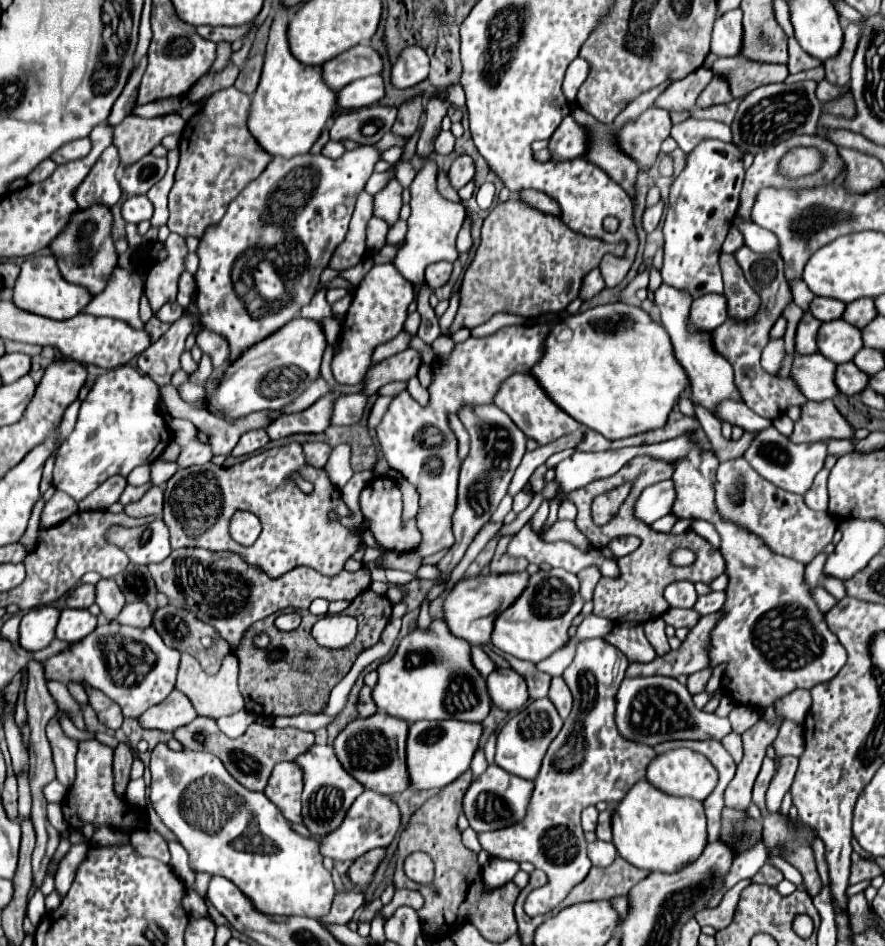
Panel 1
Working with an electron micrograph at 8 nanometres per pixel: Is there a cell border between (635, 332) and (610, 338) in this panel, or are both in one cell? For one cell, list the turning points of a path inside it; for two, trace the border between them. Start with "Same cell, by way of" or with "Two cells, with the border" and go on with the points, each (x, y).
Same cell, by way of (622, 337)

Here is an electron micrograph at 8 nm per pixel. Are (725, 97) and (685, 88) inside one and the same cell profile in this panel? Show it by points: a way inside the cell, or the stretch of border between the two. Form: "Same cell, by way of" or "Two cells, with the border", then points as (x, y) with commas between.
Two cells, with the border (697, 106), (697, 98), (701, 95), (701, 92), (708, 86), (708, 83), (713, 79), (713, 75)

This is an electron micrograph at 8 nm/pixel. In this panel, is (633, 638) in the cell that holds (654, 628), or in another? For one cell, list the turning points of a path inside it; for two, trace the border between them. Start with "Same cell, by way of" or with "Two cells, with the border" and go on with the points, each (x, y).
Two cells, with the border (643, 624), (645, 636), (648, 638), (648, 641), (652, 644), (652, 647), (654, 647), (654, 649), (656, 650), (657, 656)

